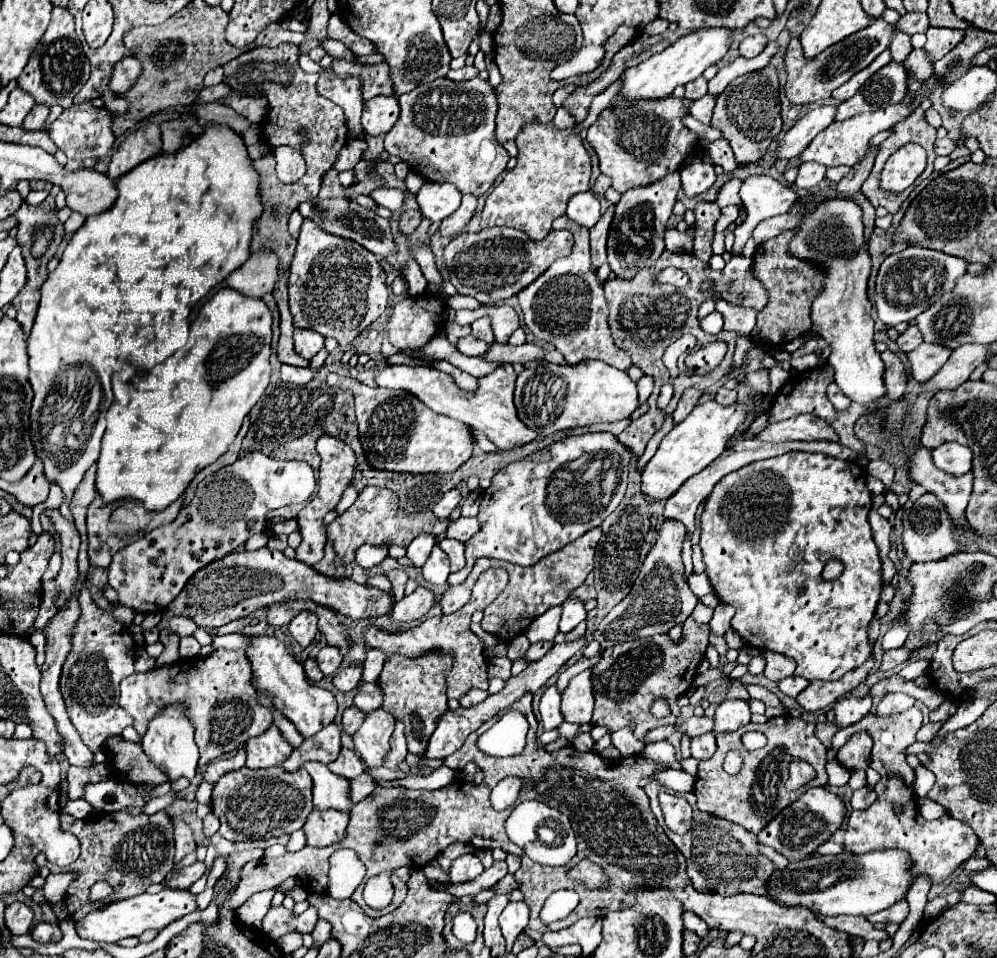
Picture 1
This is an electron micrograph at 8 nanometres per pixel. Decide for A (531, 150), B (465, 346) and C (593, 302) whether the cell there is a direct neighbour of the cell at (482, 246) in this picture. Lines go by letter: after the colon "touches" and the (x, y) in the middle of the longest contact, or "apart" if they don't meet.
A: touches (518, 229)
B: apart
C: touches (555, 259)

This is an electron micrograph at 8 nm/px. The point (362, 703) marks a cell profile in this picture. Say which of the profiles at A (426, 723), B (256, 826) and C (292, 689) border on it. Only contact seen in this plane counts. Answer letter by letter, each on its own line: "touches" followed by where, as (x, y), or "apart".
A: touches (382, 693)
B: apart
C: apart

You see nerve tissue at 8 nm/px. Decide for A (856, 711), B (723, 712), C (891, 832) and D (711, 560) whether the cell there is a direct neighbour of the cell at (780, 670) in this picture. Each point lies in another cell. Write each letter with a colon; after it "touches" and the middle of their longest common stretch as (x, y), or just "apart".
A: apart
B: apart
C: apart
D: touches (784, 655)

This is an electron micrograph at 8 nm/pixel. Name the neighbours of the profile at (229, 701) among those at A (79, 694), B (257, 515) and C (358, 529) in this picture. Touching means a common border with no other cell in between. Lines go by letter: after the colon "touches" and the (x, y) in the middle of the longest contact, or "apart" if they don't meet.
A: touches (118, 699)
B: apart
C: apart

